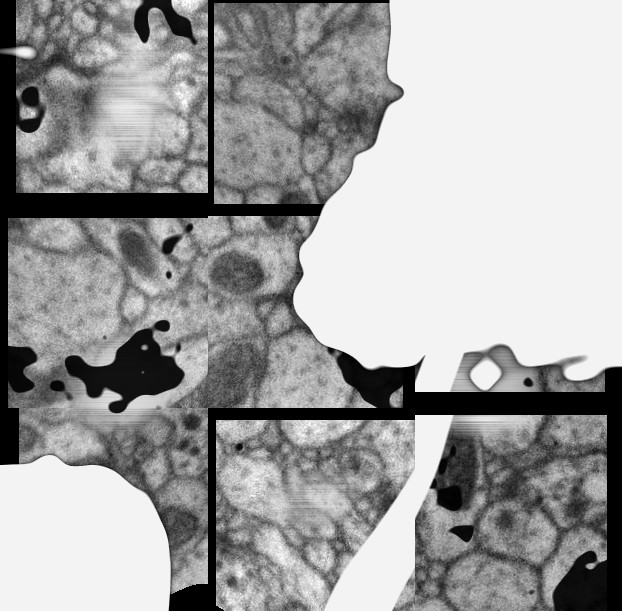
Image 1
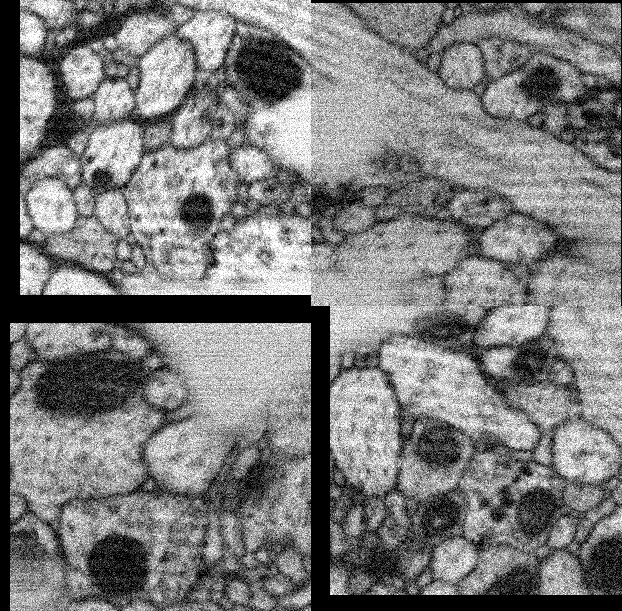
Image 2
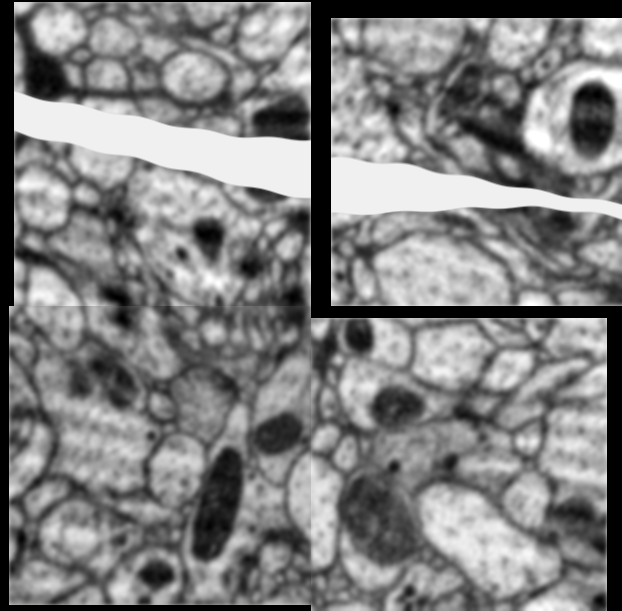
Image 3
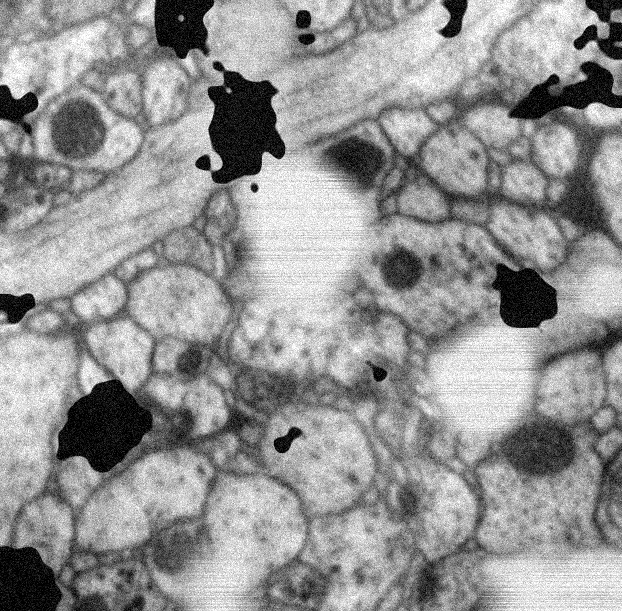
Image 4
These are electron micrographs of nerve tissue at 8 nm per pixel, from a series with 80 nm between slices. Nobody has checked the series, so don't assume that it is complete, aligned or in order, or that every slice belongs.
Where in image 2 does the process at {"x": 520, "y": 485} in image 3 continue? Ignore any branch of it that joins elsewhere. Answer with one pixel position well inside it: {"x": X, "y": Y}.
{"x": 586, "y": 457}

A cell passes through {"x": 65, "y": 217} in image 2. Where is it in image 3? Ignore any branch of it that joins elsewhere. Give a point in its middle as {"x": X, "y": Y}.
{"x": 44, "y": 200}

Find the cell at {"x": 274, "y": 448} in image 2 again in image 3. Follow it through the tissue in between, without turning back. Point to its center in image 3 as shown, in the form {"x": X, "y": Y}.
{"x": 292, "y": 410}

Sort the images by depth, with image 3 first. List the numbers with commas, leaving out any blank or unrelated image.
3, 1, 4, 2

